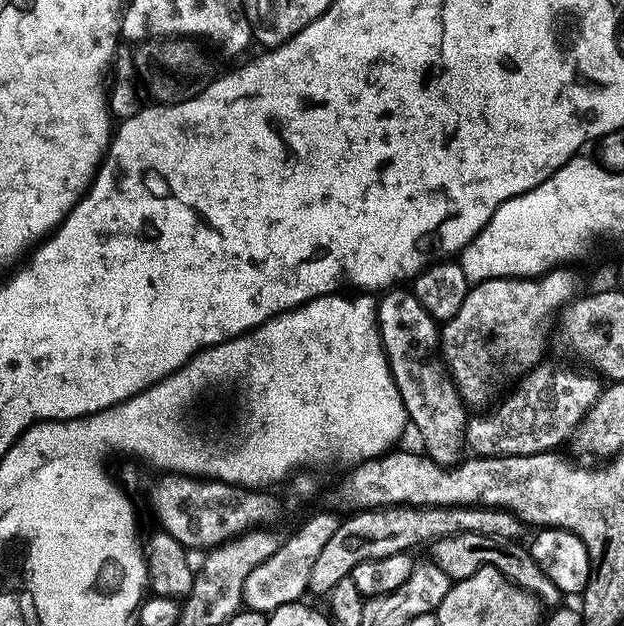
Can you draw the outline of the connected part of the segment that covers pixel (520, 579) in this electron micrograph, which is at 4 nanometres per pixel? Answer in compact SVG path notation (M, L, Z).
M459 533L454 537L443 537L442 540L435 542L434 549L436 549L436 554L434 554L436 563L440 564L453 582L474 575L474 571L482 567L494 567L508 581L513 581L520 589L531 593L541 606L556 607L561 604L560 589L554 587L550 579L546 579L542 567L534 563L531 552L525 546L523 549L516 541L503 541L501 537L491 537L481 533Z

